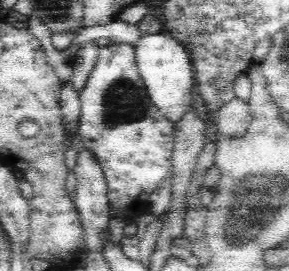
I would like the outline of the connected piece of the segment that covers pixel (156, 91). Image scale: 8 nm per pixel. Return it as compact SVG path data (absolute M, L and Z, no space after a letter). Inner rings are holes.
M143 35L135 45L135 51L135 59L139 63L139 71L151 101L157 105L165 119L179 123L191 109L193 97L193 61L187 47L181 47L167 35Z

